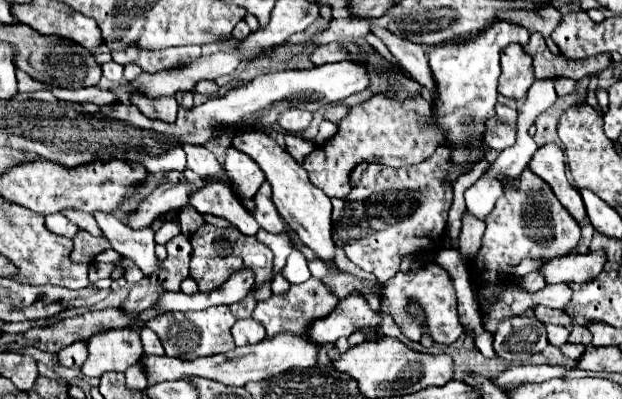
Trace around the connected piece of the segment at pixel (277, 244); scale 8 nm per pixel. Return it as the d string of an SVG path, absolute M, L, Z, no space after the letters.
M259 229L256 234L256 238L259 242L267 245L271 249L274 255L273 261L273 275L271 281L279 273L286 263L286 260L290 253L293 251L293 245L289 241L286 235L276 235Z

